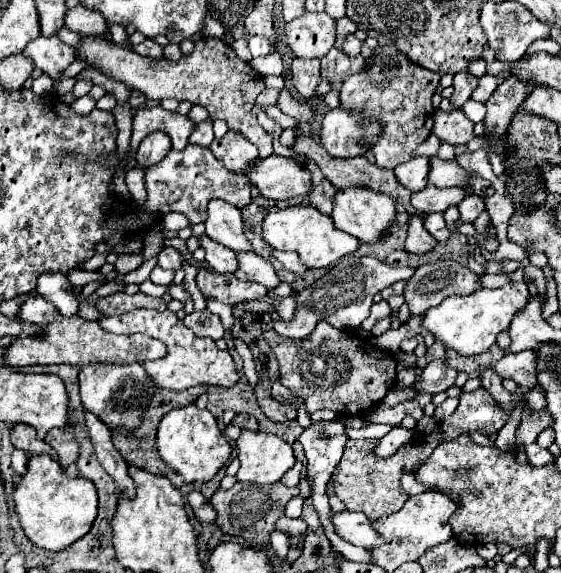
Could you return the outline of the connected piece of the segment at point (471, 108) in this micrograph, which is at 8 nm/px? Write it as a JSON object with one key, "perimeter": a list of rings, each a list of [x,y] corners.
{"perimeter":[[[468,99],[468,103],[464,103],[462,107],[464,115],[468,115],[474,123],[480,123],[484,119],[484,103],[476,103],[474,99]]]}

